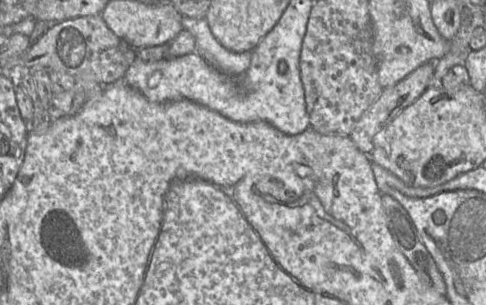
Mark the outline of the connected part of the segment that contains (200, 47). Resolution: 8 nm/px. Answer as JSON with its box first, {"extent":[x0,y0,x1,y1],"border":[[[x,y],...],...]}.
{"extent":[182,16,252,74],"border":[[[184,16],[182,27],[194,36],[195,52],[216,69],[227,74],[241,74],[250,66],[252,51],[234,52],[225,48],[213,35],[206,18]]]}

